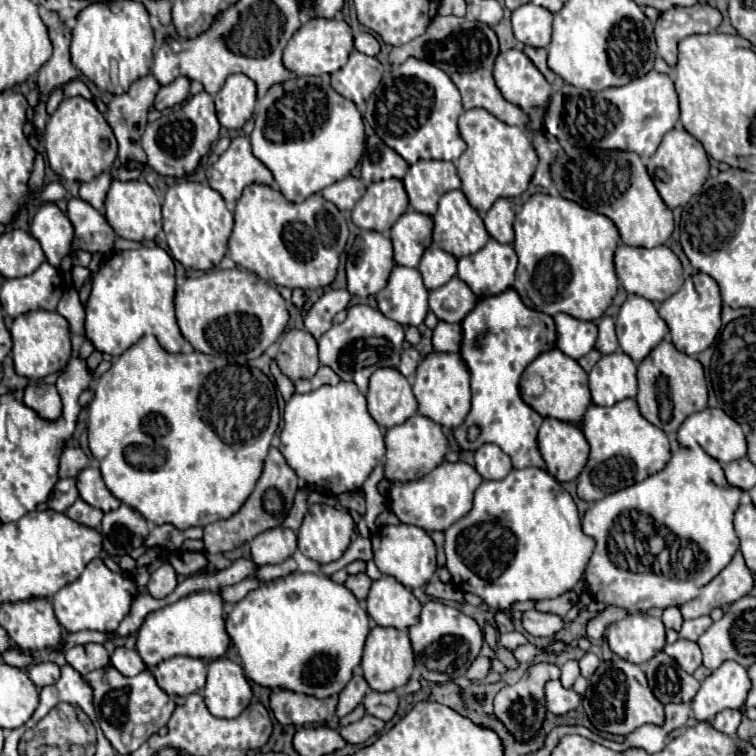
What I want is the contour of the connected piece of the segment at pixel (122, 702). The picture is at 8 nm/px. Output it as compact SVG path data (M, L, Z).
M107 665L103 669L83 675L83 681L93 689L95 715L105 737L111 741L113 749L123 755L129 755L135 749L139 749L147 741L147 737L151 737L153 733L157 733L157 729L167 725L175 709L175 703L157 685L151 671L143 671L135 677L125 677L113 665Z

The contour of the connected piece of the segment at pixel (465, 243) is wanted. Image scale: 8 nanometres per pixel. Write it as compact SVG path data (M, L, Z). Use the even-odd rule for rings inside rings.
M455 189L455 191L451 191L451 193L445 193L445 195L441 197L439 209L437 209L433 221L435 221L433 243L435 243L439 249L451 253L451 255L457 257L457 259L459 259L459 257L467 257L467 255L471 255L471 253L477 253L477 251L489 241L489 233L487 233L487 229L485 229L485 225L483 225L483 219L481 219L479 213L469 205L467 197L465 197L463 191L459 191L459 189Z

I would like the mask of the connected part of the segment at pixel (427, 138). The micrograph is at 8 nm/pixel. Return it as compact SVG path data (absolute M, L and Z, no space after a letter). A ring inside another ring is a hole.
M409 57L391 71L391 83L381 83L381 93L369 97L365 119L383 143L407 163L415 163L417 159L457 161L467 147L457 129L461 113L461 95L451 77L429 61Z

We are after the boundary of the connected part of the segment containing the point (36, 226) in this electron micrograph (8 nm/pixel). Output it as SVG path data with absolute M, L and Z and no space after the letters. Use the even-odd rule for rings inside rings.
M45 203L37 211L31 225L31 233L41 243L45 257L51 265L59 267L63 257L71 255L73 225L55 203Z

